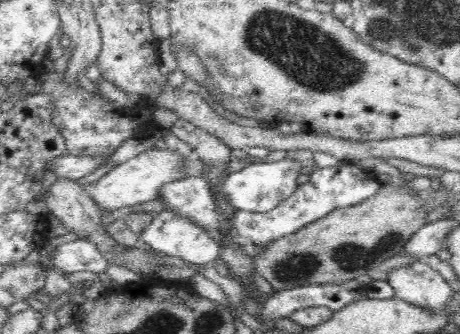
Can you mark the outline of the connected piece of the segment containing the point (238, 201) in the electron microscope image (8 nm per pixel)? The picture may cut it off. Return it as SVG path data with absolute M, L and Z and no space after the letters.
M283 159L269 162L263 160L261 163L251 163L240 171L229 173L220 184L220 192L228 206L237 211L245 212L269 212L280 202L287 200L297 186L297 177L300 176L301 163L293 159Z

